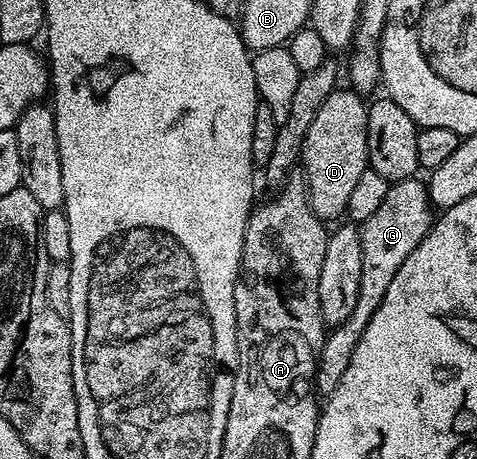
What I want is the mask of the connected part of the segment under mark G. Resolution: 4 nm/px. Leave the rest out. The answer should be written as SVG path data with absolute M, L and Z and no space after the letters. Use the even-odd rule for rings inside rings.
M419 177L402 179L400 183L392 183L389 193L385 193L385 202L381 209L373 213L359 227L359 240L361 241L361 289L357 293L357 305L353 313L338 327L334 328L324 338L323 347L319 350L319 366L315 372L315 389L320 396L326 397L337 389L345 369L349 369L349 361L353 358L353 349L357 349L357 341L361 341L361 333L365 325L377 313L377 305L381 305L381 297L385 297L385 289L397 277L397 269L405 265L405 257L421 245L421 241L429 233L433 222L433 204L427 194L427 183Z

